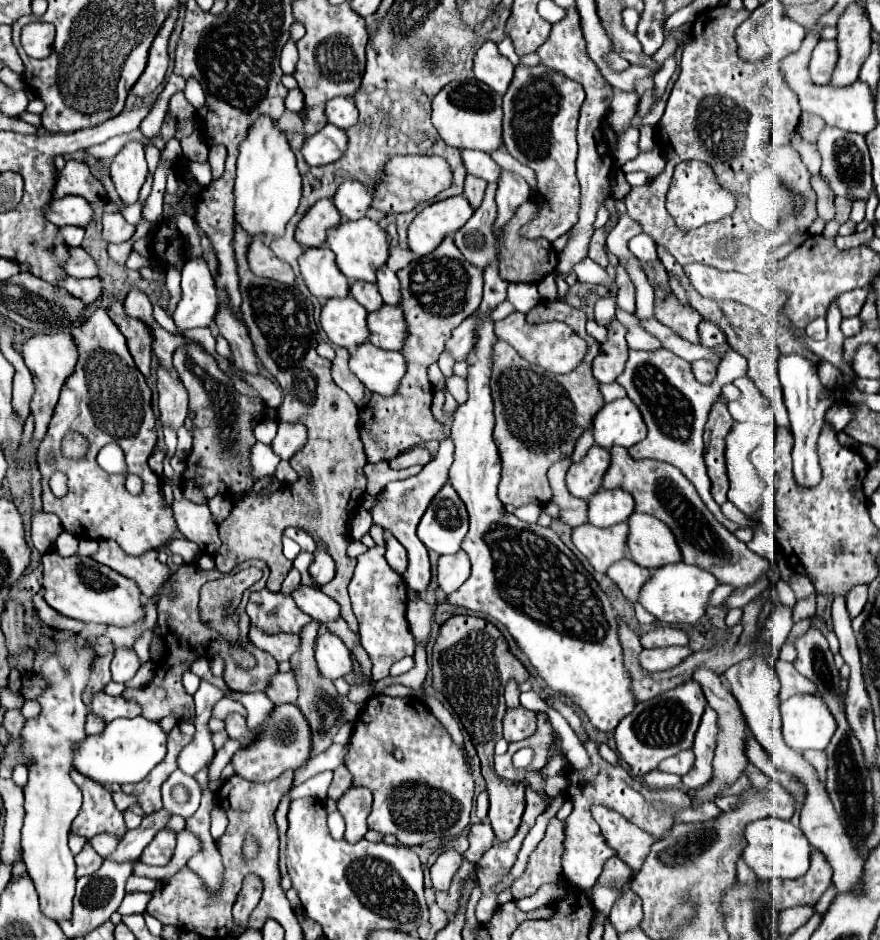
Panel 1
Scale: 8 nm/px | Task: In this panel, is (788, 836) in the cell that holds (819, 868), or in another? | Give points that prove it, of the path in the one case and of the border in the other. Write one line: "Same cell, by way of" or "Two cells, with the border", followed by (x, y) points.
Two cells, with the border (771, 881), (773, 879), (795, 880), (804, 876), (809, 870), (811, 847)

